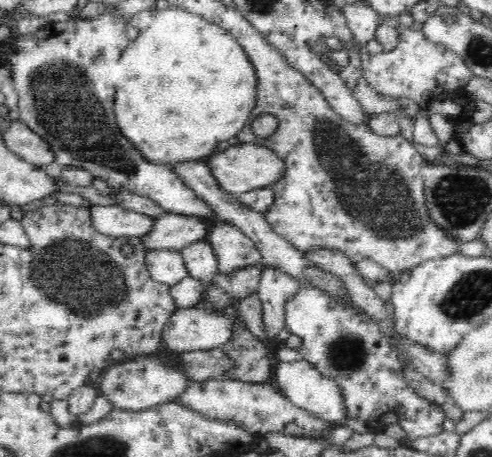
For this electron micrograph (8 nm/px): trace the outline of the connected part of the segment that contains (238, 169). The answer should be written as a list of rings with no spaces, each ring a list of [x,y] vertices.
[[[240,143],[214,154],[206,160],[218,184],[232,194],[268,188],[284,178],[286,163],[272,149],[256,143]]]

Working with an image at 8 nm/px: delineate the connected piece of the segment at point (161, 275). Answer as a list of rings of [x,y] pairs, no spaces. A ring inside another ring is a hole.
[[[155,251],[145,254],[145,264],[150,278],[158,284],[172,286],[189,276],[180,252]]]

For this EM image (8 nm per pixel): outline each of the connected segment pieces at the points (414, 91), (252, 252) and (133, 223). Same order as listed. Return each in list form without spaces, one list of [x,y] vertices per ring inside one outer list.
[[[398,27],[401,43],[392,52],[370,55],[366,50],[361,61],[362,76],[379,93],[390,96],[408,96],[416,102],[430,102],[436,99],[459,98],[464,86],[473,76],[461,58],[452,50],[436,42],[430,42],[422,30]]]
[[[218,222],[212,225],[206,242],[212,246],[218,265],[215,273],[223,278],[260,266],[263,261],[254,242],[231,223]]]
[[[120,204],[88,205],[90,225],[98,234],[106,237],[140,238],[150,230],[152,220],[145,214],[125,209]]]

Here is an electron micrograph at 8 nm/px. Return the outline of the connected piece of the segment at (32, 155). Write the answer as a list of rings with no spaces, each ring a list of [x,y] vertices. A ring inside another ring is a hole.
[[[17,120],[7,121],[1,137],[8,150],[30,164],[45,169],[53,162],[53,152],[46,142]]]

